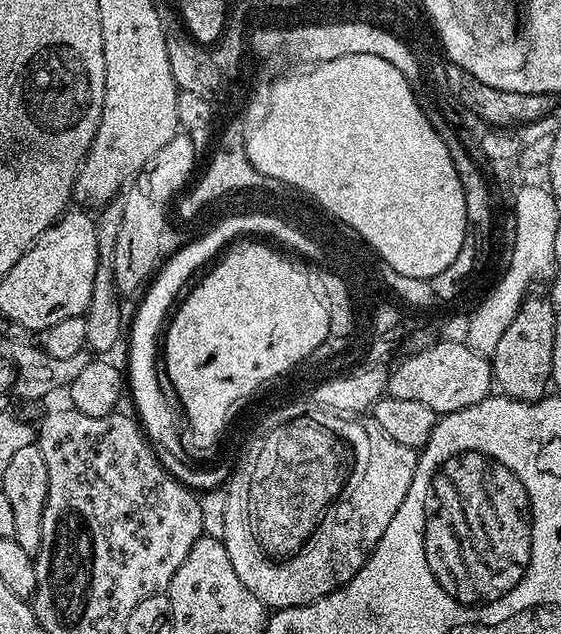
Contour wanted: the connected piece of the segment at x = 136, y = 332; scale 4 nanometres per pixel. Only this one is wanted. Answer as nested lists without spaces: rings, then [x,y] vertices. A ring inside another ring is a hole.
[[[266,217],[249,219],[243,222],[230,222],[222,230],[212,233],[211,236],[207,237],[207,240],[200,241],[198,245],[192,245],[186,252],[180,253],[179,250],[176,250],[175,253],[168,256],[162,262],[161,268],[154,274],[153,280],[146,286],[145,292],[142,294],[142,297],[144,296],[143,302],[140,303],[139,310],[135,313],[135,322],[132,325],[130,322],[129,325],[129,341],[131,337],[129,397],[135,400],[136,411],[134,410],[134,412],[137,414],[138,420],[140,421],[144,417],[147,417],[147,423],[145,425],[151,425],[151,432],[149,433],[155,433],[155,437],[159,437],[159,441],[163,441],[163,445],[167,445],[167,450],[170,454],[180,456],[184,451],[183,441],[179,438],[179,429],[175,426],[175,413],[171,410],[170,403],[167,402],[167,393],[163,385],[158,382],[156,368],[154,367],[155,358],[160,356],[161,353],[159,346],[161,330],[164,328],[165,322],[168,320],[177,298],[184,292],[188,282],[224,248],[222,245],[226,241],[234,242],[239,237],[235,229],[243,230],[245,235],[253,235],[256,229],[275,229],[275,225],[279,225],[279,221],[268,220]]]

